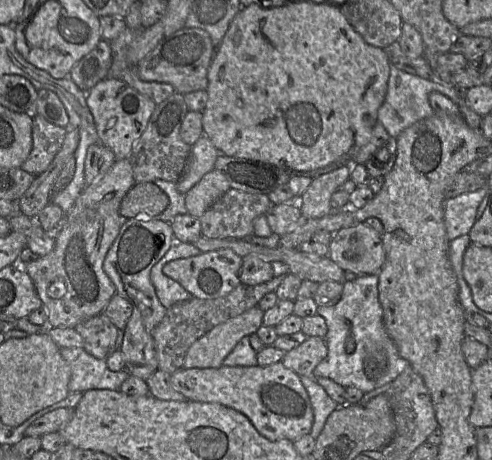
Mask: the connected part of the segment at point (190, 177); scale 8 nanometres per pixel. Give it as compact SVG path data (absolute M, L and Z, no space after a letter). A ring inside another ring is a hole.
M201 136L191 147L185 170L176 182L177 190L185 195L201 178L214 170L214 164L221 152L206 136Z

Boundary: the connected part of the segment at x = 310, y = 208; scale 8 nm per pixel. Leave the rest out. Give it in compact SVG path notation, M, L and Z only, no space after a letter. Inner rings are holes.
M340 165L324 174L315 176L297 200L303 219L323 218L333 212L330 199L333 192L350 179L352 165Z

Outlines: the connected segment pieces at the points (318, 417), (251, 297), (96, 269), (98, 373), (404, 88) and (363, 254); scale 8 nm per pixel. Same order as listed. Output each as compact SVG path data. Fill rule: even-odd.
M300 376L301 382L305 387L313 409L313 424L310 435L315 439L320 435L322 428L329 415L339 408L339 405L332 400L322 386L314 377Z
M280 275L259 285L245 285L240 283L238 287L225 297L217 299L191 297L188 300L178 302L169 307L162 321L152 331L159 369L171 375L183 368L188 350L198 339L217 325L258 306L260 300L266 294L276 292L286 276Z
M116 160L98 182L83 188L73 207L65 213L63 220L52 231L47 232L55 239L54 249L35 262L21 265L33 280L43 306L46 308L48 327L75 328L80 322L103 313L116 294L116 287L104 270L104 261L124 220L120 215L121 201L135 183L130 160Z
M60 348L60 352L71 367L70 393L95 389L117 391L130 375L126 370L111 371L106 360L95 358L84 348Z
M390 64L387 92L382 105L377 111L378 122L384 126L391 137L397 138L407 127L434 114L428 99L431 92L439 92L459 106L461 96L451 83L442 82L439 79L425 79L404 72Z
M365 223L334 233L329 258L348 276L377 274L384 265L382 234Z

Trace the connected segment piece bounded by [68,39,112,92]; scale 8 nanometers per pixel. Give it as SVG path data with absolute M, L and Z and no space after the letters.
M100 42L82 57L71 69L70 78L82 91L88 92L99 81L108 77L112 65L112 52L109 42Z

